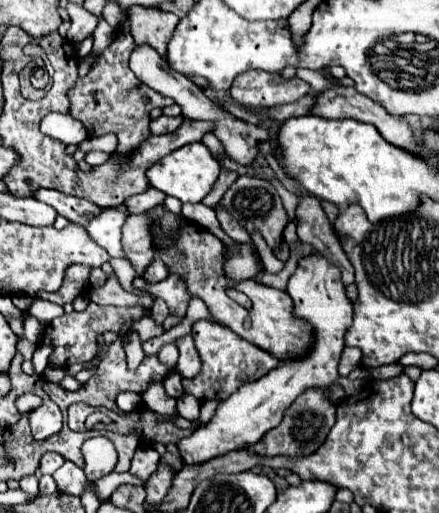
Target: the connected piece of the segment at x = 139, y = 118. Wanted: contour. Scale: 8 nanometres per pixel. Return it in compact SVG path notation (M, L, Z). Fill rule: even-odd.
M124 23L116 31L116 37L110 43L110 47L98 57L96 65L88 71L88 75L78 79L76 85L68 91L72 107L70 115L83 123L89 136L116 134L118 153L134 151L146 139L146 135L150 135L150 109L174 103L170 97L162 97L144 83L138 83L136 75L128 67L128 59L134 47L136 45L130 33L130 23Z

